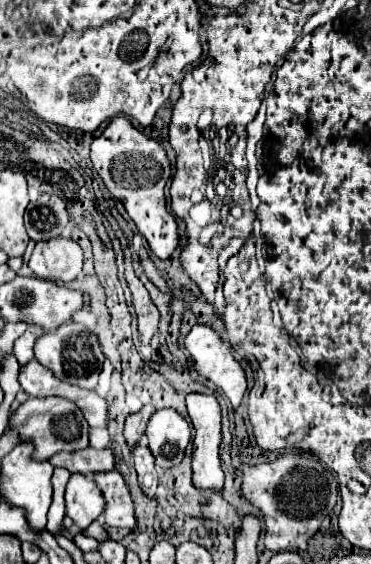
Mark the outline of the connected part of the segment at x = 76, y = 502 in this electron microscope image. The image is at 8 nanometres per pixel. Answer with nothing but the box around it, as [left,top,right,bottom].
[66,473,104,529]

